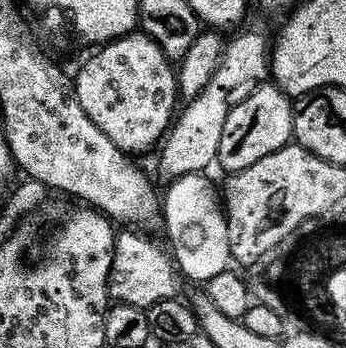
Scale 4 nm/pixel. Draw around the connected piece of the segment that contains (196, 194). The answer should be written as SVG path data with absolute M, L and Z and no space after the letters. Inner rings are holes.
M204 173L188 174L182 178L174 178L168 183L169 191L163 194L163 231L169 237L171 257L180 273L195 282L207 284L211 276L219 276L219 272L230 269L229 241L227 240L227 224L225 211L219 201L219 190L205 179Z

